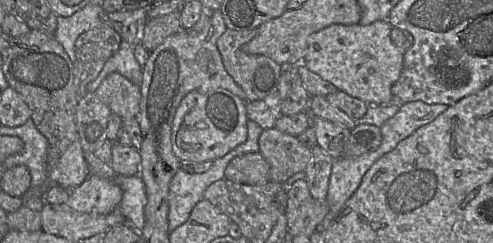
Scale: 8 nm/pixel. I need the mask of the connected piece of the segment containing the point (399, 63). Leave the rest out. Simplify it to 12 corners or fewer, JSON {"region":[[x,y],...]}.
{"region":[[388,20],[330,25],[302,63],[369,106],[394,101]]}

